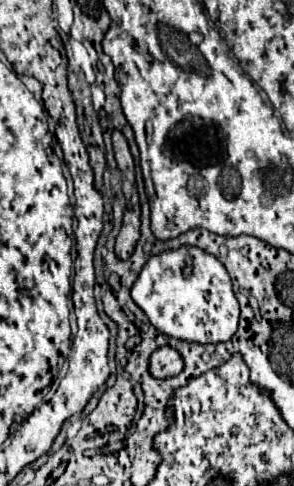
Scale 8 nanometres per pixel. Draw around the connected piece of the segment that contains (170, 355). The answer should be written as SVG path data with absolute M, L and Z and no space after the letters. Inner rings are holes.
M161 346L151 354L149 370L155 378L167 378L177 376L183 370L183 358L181 354L171 346Z

